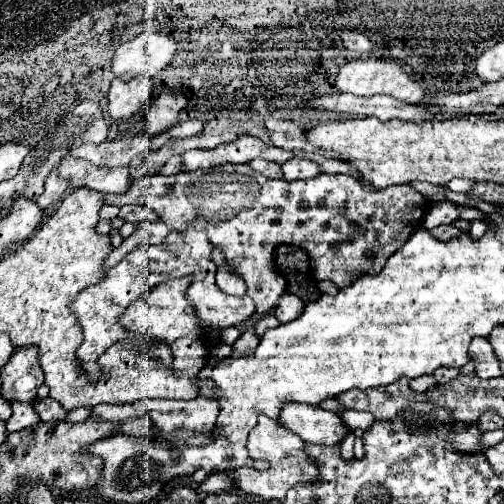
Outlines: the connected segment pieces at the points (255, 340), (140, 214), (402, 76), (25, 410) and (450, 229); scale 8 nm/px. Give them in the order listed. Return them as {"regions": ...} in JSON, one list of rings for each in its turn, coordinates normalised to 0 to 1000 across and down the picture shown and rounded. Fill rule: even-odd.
{"regions":[[[[490,653],[490,657],[466,677],[462,692],[466,692],[466,696],[478,696],[478,700],[498,700],[502,692],[508,692],[514,679],[516,673],[506,665],[506,657],[502,657],[502,653]]],[[[244,407],[240,411],[240,423],[236,423],[240,435],[248,438],[260,438],[260,442],[280,442],[280,438],[315,438],[312,423],[288,407]]],[[[708,117],[692,121],[673,137],[665,157],[665,173],[677,185],[700,185],[712,192],[740,192],[740,188],[776,188],[800,204],[835,204],[839,177],[788,129],[760,117]]],[[[26,800],[26,823],[10,835],[10,851],[14,859],[62,847],[79,837],[79,827],[69,819],[62,800]]],[[[871,446],[871,450],[855,454],[855,466],[863,474],[895,474],[895,466],[915,466],[915,458],[903,454],[899,446]]]]}

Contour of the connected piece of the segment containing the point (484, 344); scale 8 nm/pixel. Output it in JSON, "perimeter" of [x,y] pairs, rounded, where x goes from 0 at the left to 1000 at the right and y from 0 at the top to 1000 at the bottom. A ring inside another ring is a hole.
{"perimeter":[[[938,671],[931,685],[929,702],[942,720],[942,740],[950,750],[970,752],[996,746],[992,716],[966,671]]]}

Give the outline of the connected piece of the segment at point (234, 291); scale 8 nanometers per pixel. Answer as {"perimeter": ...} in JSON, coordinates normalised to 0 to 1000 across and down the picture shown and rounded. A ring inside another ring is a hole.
{"perimeter":[[[438,526],[431,534],[431,569],[450,581],[450,585],[466,585],[466,589],[478,589],[490,581],[490,569],[486,562],[478,562],[478,554],[458,538],[458,530],[450,526]]]}

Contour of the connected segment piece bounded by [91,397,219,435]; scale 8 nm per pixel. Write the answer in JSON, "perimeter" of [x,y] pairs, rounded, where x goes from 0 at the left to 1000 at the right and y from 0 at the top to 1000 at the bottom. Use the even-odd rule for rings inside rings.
{"perimeter":[[[387,788],[375,796],[359,796],[351,800],[347,792],[288,792],[288,796],[268,796],[260,804],[192,804],[185,808],[185,827],[192,831],[252,831],[252,827],[268,827],[268,823],[296,823],[304,827],[312,851],[319,859],[339,859],[351,851],[371,851],[371,855],[391,855],[391,859],[415,859],[427,851],[427,835],[431,835],[431,792],[403,792],[403,788]]]}

